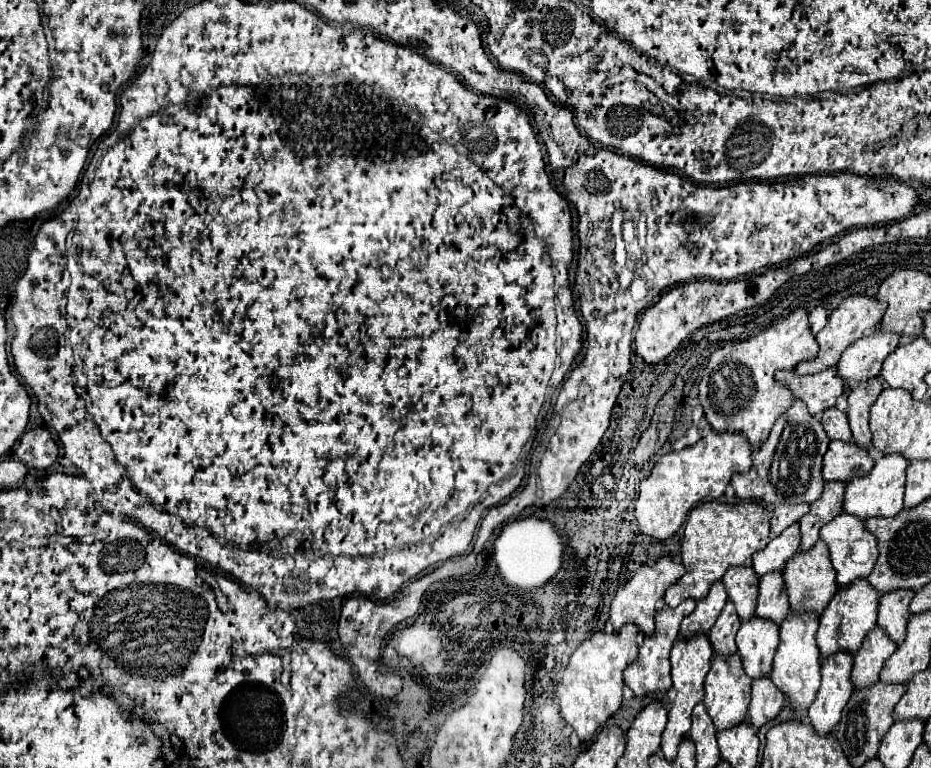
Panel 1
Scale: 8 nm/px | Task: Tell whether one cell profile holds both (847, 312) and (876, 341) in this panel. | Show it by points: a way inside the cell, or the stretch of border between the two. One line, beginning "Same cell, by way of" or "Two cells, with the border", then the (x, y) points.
Two cells, with the border (835, 366), (840, 360), (842, 353), (852, 343), (861, 339), (871, 330), (878, 329)

